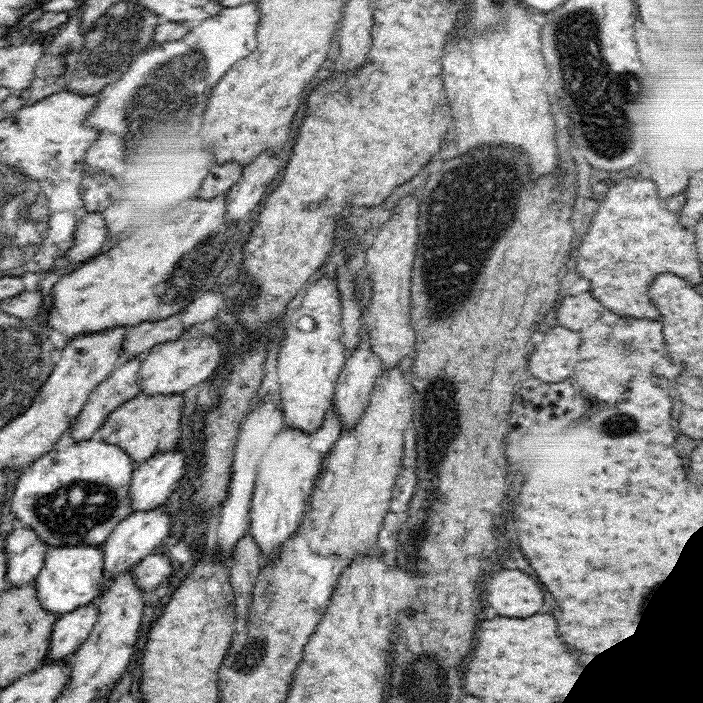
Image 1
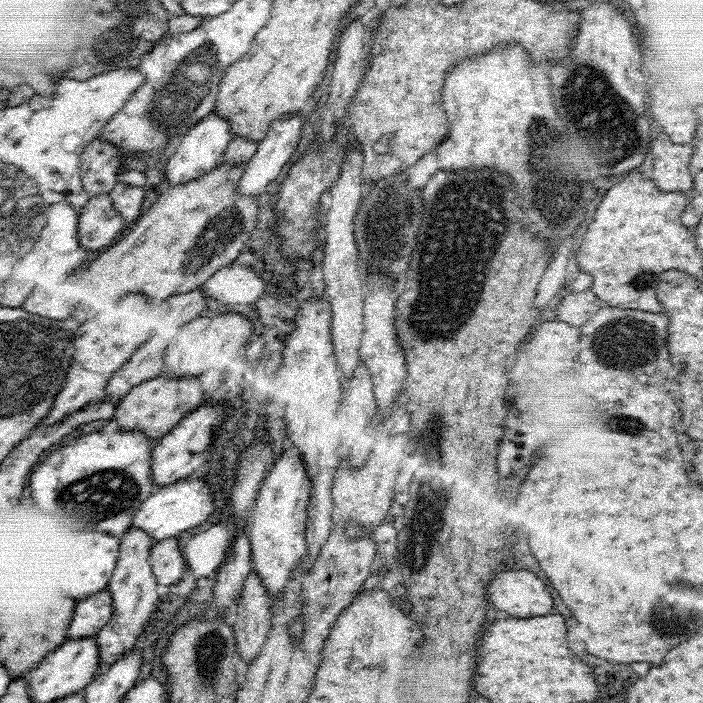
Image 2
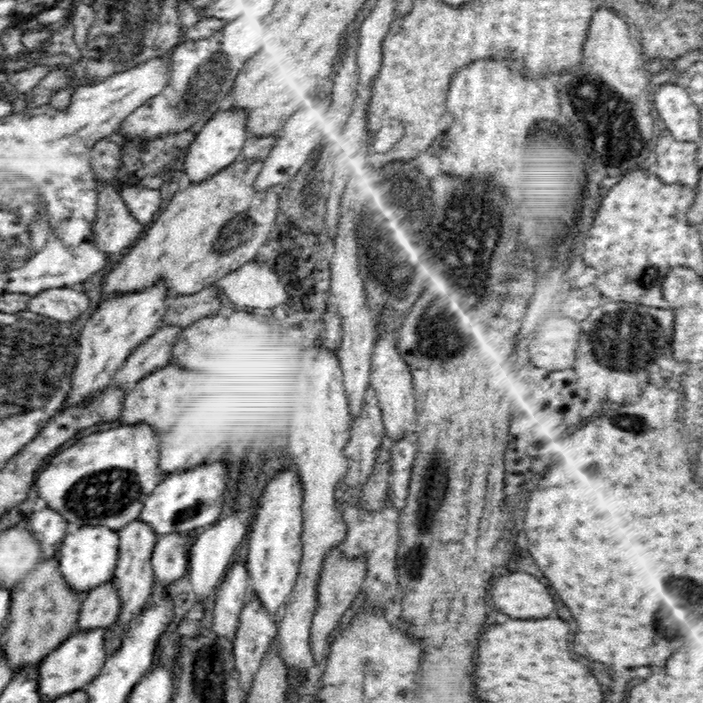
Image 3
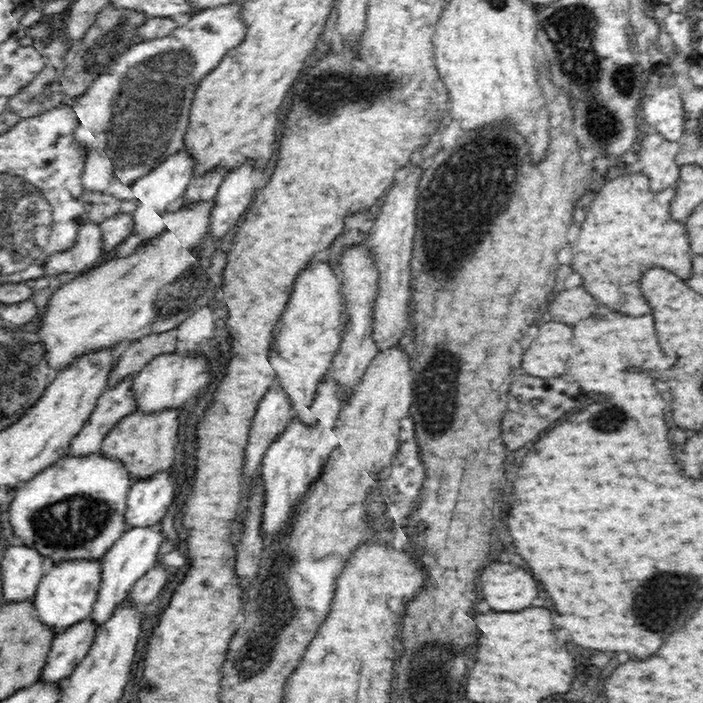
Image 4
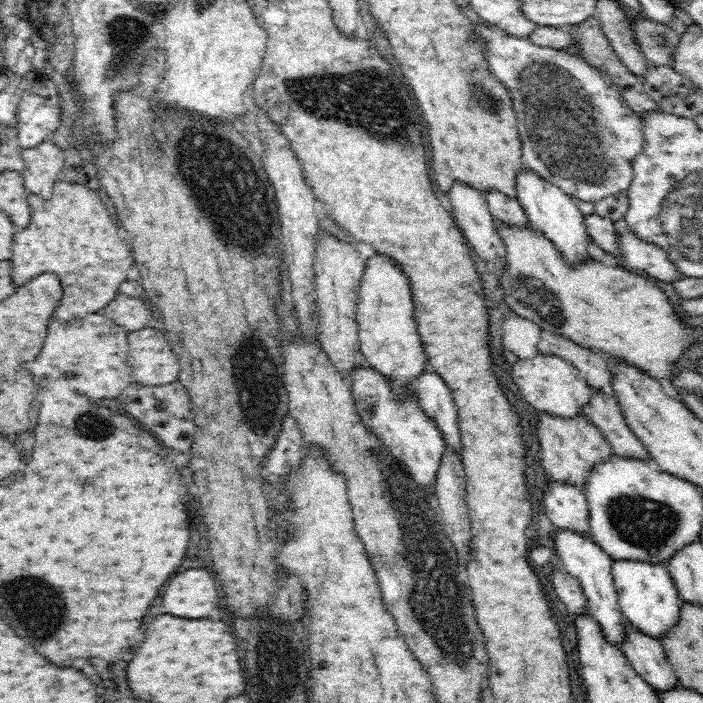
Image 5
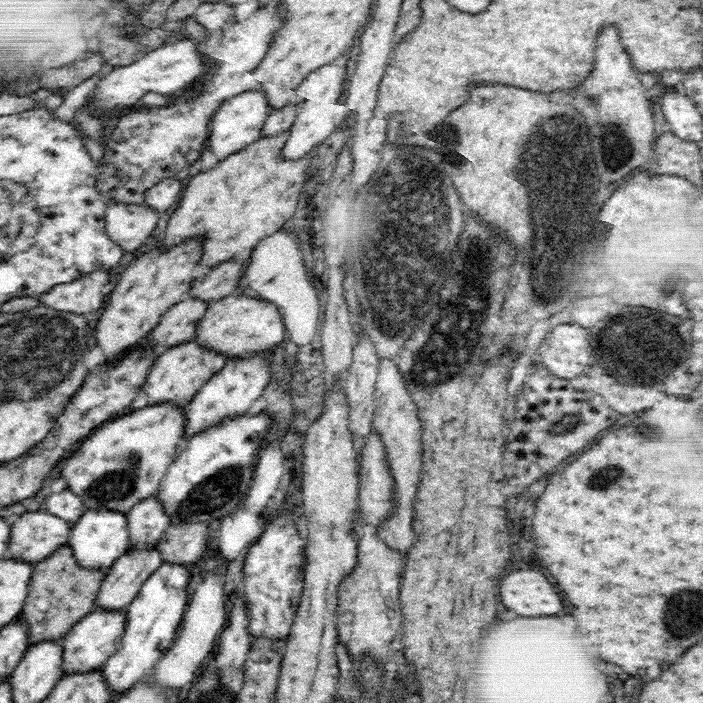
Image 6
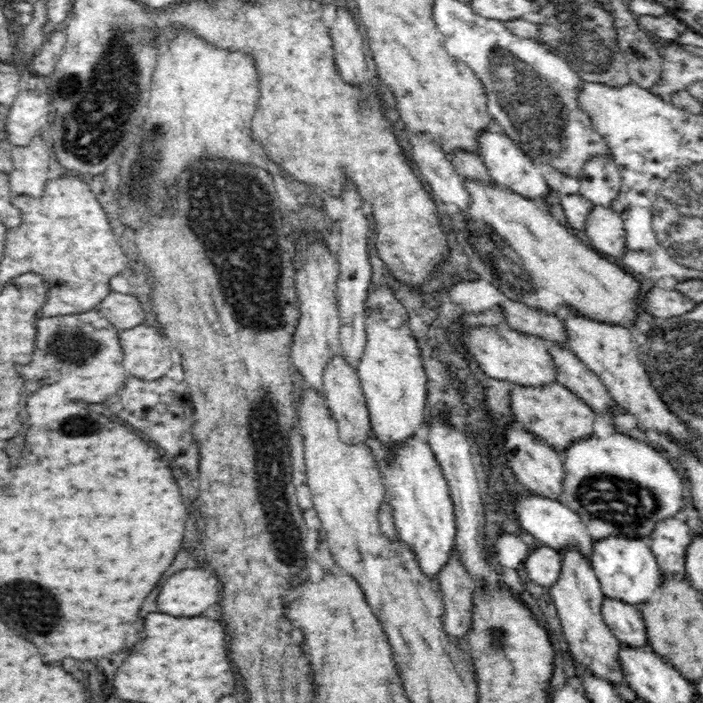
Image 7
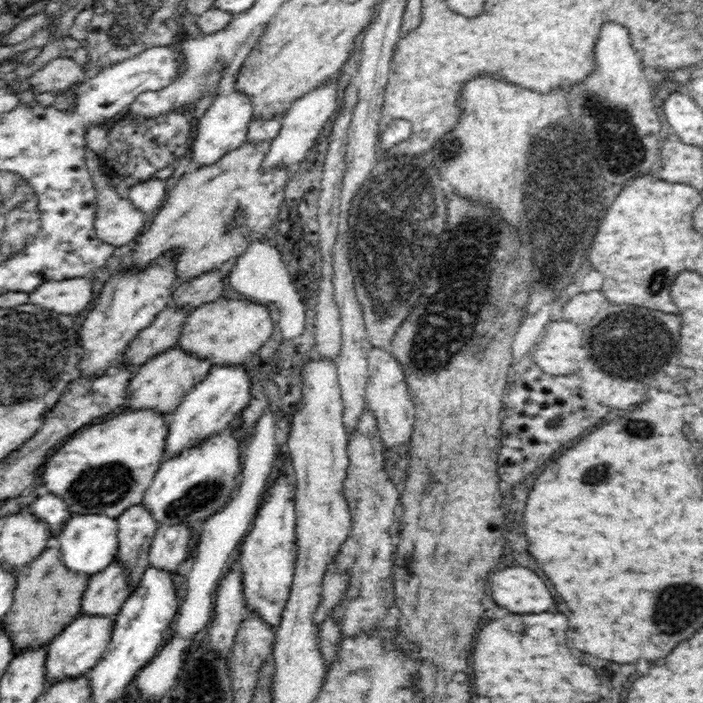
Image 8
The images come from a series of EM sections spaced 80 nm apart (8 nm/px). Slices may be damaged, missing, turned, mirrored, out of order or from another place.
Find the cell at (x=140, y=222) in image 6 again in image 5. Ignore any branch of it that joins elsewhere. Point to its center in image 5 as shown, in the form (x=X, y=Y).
(x=634, y=254)

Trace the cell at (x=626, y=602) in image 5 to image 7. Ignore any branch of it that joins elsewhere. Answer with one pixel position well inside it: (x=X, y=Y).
(x=626, y=570)

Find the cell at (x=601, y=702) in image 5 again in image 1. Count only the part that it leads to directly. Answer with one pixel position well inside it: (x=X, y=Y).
(x=104, y=659)

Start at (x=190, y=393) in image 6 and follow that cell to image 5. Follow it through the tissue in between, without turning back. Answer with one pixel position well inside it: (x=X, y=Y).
(x=569, y=448)

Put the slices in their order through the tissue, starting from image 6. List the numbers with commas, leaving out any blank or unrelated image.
6, 8, 3, 2, 7, 1, 4, 5

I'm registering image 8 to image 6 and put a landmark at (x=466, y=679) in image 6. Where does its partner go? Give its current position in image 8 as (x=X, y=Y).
(x=459, y=675)

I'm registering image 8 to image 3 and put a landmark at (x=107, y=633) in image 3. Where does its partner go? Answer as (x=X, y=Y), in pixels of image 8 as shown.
(x=103, y=628)

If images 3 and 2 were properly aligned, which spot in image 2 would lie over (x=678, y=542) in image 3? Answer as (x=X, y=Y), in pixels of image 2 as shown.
(x=677, y=545)

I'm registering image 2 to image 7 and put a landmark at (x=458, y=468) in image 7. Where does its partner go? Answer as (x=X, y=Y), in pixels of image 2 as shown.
(x=249, y=470)

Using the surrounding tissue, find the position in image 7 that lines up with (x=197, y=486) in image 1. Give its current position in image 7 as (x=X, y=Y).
(x=505, y=486)

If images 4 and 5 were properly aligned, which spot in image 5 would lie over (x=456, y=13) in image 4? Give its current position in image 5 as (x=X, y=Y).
(x=241, y=19)

